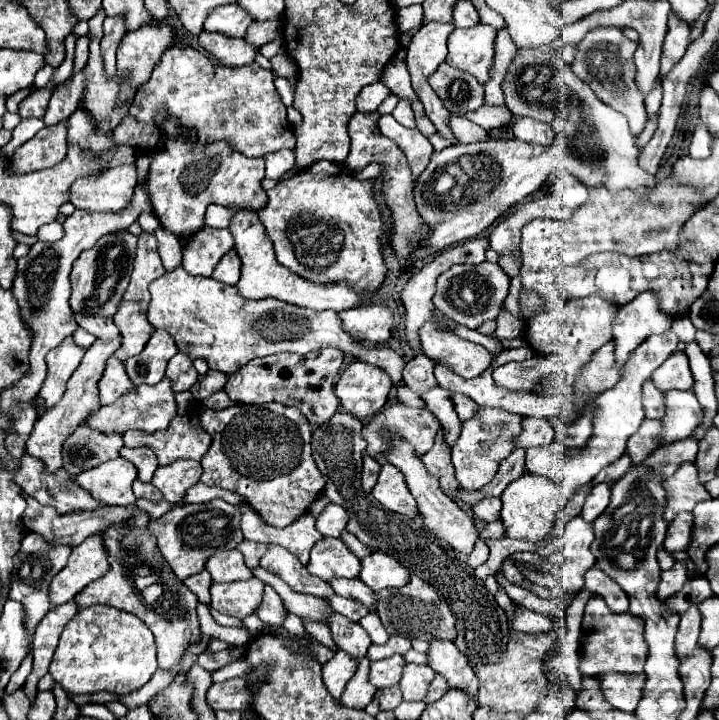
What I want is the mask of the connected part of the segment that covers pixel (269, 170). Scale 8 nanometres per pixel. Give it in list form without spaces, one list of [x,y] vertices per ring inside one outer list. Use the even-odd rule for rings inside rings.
[[[281,149],[277,153],[263,155],[265,161],[265,177],[267,179],[279,179],[285,171],[289,171],[295,163],[295,153],[289,149]]]

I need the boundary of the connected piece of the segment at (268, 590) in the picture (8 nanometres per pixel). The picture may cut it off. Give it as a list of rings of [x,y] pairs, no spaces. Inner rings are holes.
[[[265,585],[265,591],[263,591],[263,599],[261,599],[261,605],[257,607],[255,615],[267,623],[267,625],[279,625],[285,617],[285,607],[281,603],[281,597],[273,591],[271,585]]]

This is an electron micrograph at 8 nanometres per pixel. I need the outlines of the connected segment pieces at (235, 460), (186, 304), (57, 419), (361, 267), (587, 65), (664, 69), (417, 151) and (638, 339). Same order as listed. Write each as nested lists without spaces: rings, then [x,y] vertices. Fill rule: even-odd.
[[[281,403],[233,405],[223,411],[203,407],[199,423],[213,439],[201,459],[201,483],[239,493],[267,525],[289,525],[321,495],[325,477],[313,461],[311,425],[299,409]]]
[[[177,267],[173,273],[165,273],[163,277],[155,279],[149,285],[149,291],[149,323],[169,331],[179,349],[189,351],[191,359],[203,357],[209,369],[229,375],[255,357],[267,357],[285,351],[305,355],[315,349],[335,347],[361,361],[385,369],[395,385],[401,383],[405,359],[385,345],[367,347],[351,337],[351,333],[343,329],[337,311],[313,311],[273,297],[245,299],[237,287],[217,283],[211,277],[187,275],[183,267]],[[279,313],[293,317],[279,317]]]
[[[115,339],[115,341],[95,341],[87,349],[87,353],[83,357],[81,365],[77,367],[77,371],[67,381],[67,391],[65,391],[63,399],[53,409],[49,409],[49,413],[45,413],[43,417],[39,417],[35,421],[35,427],[33,427],[33,433],[31,433],[29,441],[27,441],[25,453],[35,457],[35,459],[39,459],[39,461],[43,461],[45,473],[55,473],[57,469],[63,467],[63,461],[61,461],[61,445],[63,445],[63,441],[79,425],[83,425],[93,411],[97,411],[101,407],[99,399],[97,399],[97,381],[99,381],[99,377],[101,377],[101,373],[105,369],[107,357],[113,355],[119,349],[119,345],[121,345],[119,339]]]
[[[317,161],[313,163],[311,167],[307,169],[301,169],[299,173],[295,173],[291,179],[285,179],[281,183],[277,183],[271,191],[269,191],[269,199],[267,199],[267,205],[261,207],[259,211],[253,211],[261,223],[265,225],[265,231],[267,231],[267,237],[273,241],[275,245],[275,257],[281,265],[285,265],[287,269],[291,269],[293,273],[305,277],[305,279],[311,279],[315,283],[327,283],[327,281],[337,281],[337,279],[347,279],[351,281],[351,285],[355,285],[355,289],[371,289],[375,291],[381,281],[385,279],[385,261],[383,261],[383,245],[381,245],[381,239],[385,237],[385,221],[383,221],[383,215],[381,215],[381,207],[377,203],[377,197],[375,197],[375,189],[373,189],[373,181],[367,179],[367,181],[359,181],[345,165],[341,163],[331,163],[331,161]]]
[[[593,27],[589,33],[575,45],[575,61],[571,63],[573,73],[585,81],[595,95],[613,107],[615,111],[623,113],[629,119],[629,127],[635,135],[639,135],[645,129],[647,123],[647,113],[643,105],[643,97],[639,97],[639,91],[635,89],[633,75],[635,75],[635,63],[633,63],[633,53],[637,49],[637,43],[629,41],[619,27]]]
[[[671,13],[671,21],[669,21],[669,31],[663,43],[663,55],[661,55],[661,73],[659,79],[667,77],[667,73],[675,67],[675,63],[685,55],[687,45],[689,45],[689,25],[683,23],[679,17],[675,17]]]
[[[383,115],[379,119],[379,129],[385,137],[395,141],[399,149],[403,149],[411,173],[415,177],[419,176],[421,171],[427,167],[427,161],[431,157],[431,143],[427,141],[427,137],[423,137],[417,129],[407,129],[399,125],[393,119],[393,115]]]
[[[645,291],[631,303],[621,305],[613,325],[615,359],[619,361],[619,365],[625,365],[629,353],[639,347],[649,335],[671,329],[673,319],[675,317],[667,315],[659,307],[659,297],[651,291]]]

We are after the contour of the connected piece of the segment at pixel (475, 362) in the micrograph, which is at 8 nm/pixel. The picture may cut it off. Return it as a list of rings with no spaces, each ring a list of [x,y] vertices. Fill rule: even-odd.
[[[425,323],[419,329],[419,343],[429,359],[445,363],[465,379],[481,375],[493,361],[493,355],[485,347],[437,329],[433,323]]]

